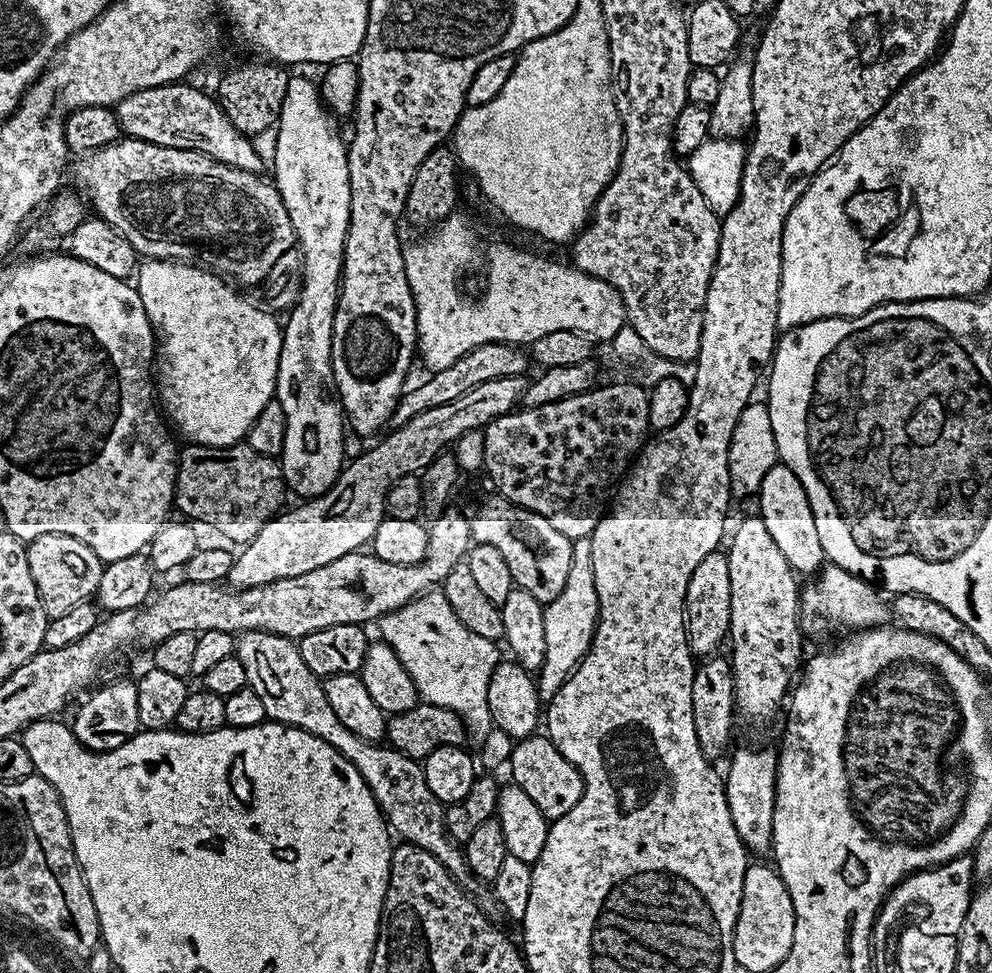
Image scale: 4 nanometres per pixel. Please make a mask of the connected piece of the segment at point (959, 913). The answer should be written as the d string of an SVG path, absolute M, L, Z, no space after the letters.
M968 854L958 856L945 864L939 864L936 868L925 868L923 872L907 876L888 893L887 898L880 905L872 927L873 945L880 946L880 944L886 943L892 927L899 922L900 915L907 908L914 907L915 904L928 908L928 916L932 919L930 929L934 934L959 933L962 922L966 918L966 910L974 895L972 880L974 881L974 860Z

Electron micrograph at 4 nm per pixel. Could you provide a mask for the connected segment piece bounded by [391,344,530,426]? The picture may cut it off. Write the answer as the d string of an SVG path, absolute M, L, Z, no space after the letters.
M483 344L482 346L478 346L474 350L467 352L462 358L458 358L458 362L446 366L446 370L432 372L429 375L429 380L422 381L413 392L411 390L405 391L397 402L395 410L392 412L391 423L399 426L410 422L410 418L422 414L422 410L430 410L434 406L446 406L446 402L454 402L454 398L462 398L462 394L466 394L466 390L478 386L478 382L490 382L490 378L524 376L527 373L528 364L530 365L529 353L523 347L515 344Z

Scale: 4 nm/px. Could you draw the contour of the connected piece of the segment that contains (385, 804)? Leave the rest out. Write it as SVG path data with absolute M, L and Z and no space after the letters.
M246 632L235 641L234 654L242 662L242 670L246 670L247 687L252 688L258 698L262 698L269 721L301 728L334 746L334 750L338 750L338 754L346 757L358 774L362 774L389 829L395 835L397 832L403 843L413 844L434 854L452 876L464 878L469 875L461 845L448 837L444 825L445 805L434 798L434 794L430 794L423 767L391 746L377 746L373 741L363 740L358 734L350 734L350 730L338 722L330 702L326 702L321 677L312 673L306 662L302 662L297 641L269 632Z

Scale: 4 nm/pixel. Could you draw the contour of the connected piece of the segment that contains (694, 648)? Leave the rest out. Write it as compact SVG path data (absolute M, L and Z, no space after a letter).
M717 550L706 554L686 586L684 599L684 629L688 635L688 648L693 657L707 658L721 651L720 643L729 639L730 633L730 562L728 553Z

